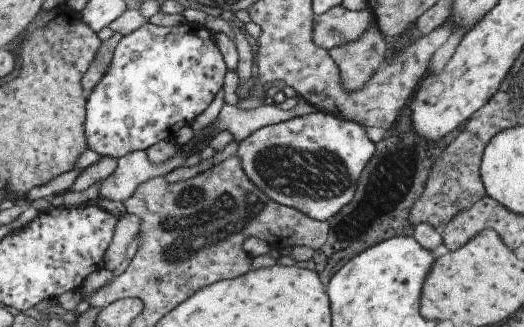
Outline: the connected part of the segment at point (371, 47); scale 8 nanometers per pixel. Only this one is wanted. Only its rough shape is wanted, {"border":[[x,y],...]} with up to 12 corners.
{"border":[[373,20],[358,39],[326,50],[345,91],[358,91],[387,58]]}

